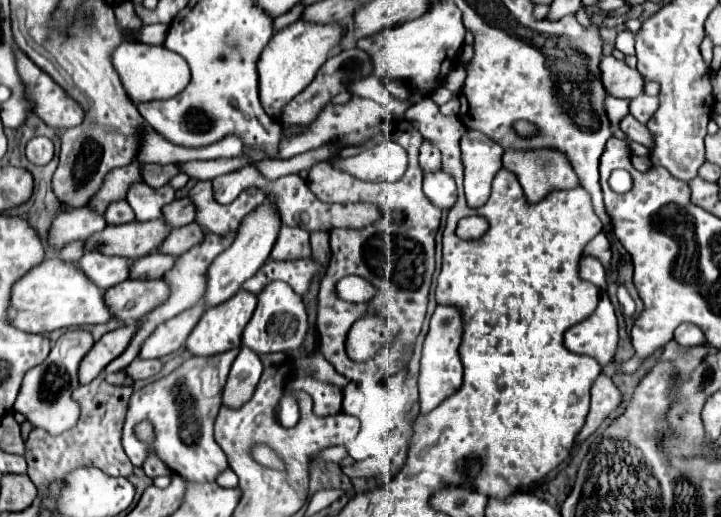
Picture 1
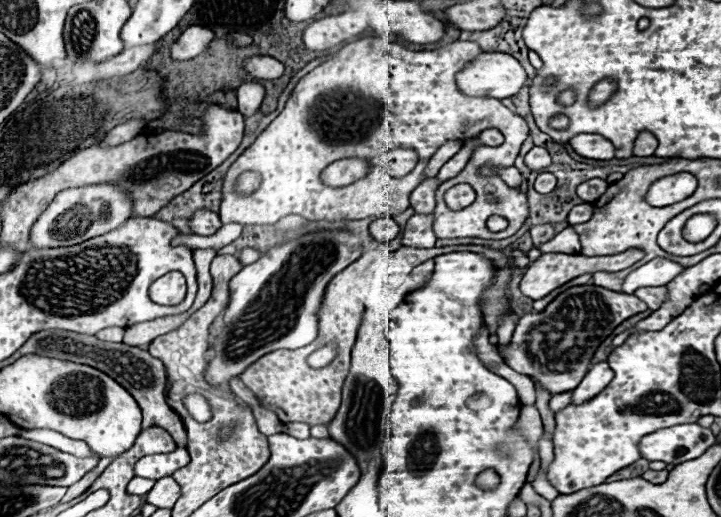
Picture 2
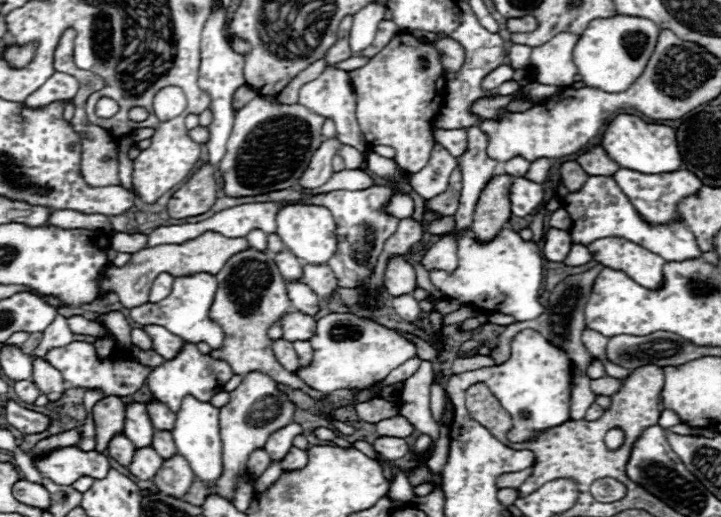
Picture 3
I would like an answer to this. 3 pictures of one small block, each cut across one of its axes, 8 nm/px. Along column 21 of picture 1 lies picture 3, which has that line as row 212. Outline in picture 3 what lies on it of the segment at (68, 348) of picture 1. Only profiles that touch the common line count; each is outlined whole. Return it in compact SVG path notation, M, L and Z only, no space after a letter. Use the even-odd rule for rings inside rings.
M394 194L392 196L392 202L388 206L388 214L396 216L396 218L410 218L414 212L414 202L408 194L400 196L400 194Z

